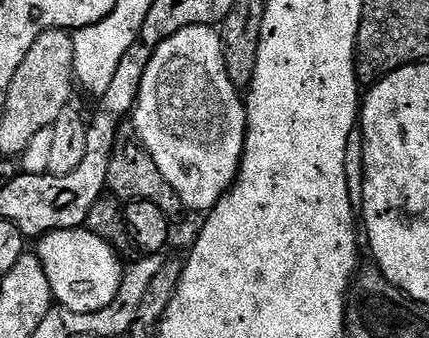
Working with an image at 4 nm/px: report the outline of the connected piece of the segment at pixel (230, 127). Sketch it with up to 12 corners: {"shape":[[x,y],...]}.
{"shape":[[220,33],[153,53],[131,115],[186,211],[233,187],[245,103]]}

